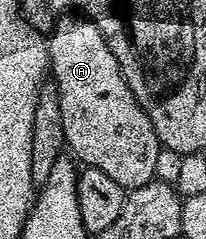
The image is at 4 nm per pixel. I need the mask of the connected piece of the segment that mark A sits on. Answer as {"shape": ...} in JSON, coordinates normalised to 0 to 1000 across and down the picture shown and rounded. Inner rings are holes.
{"shape":[[[316,67],[262,105],[228,172],[330,640],[398,699],[481,703],[617,803],[748,757],[752,669],[791,615],[471,105],[408,67]]]}

